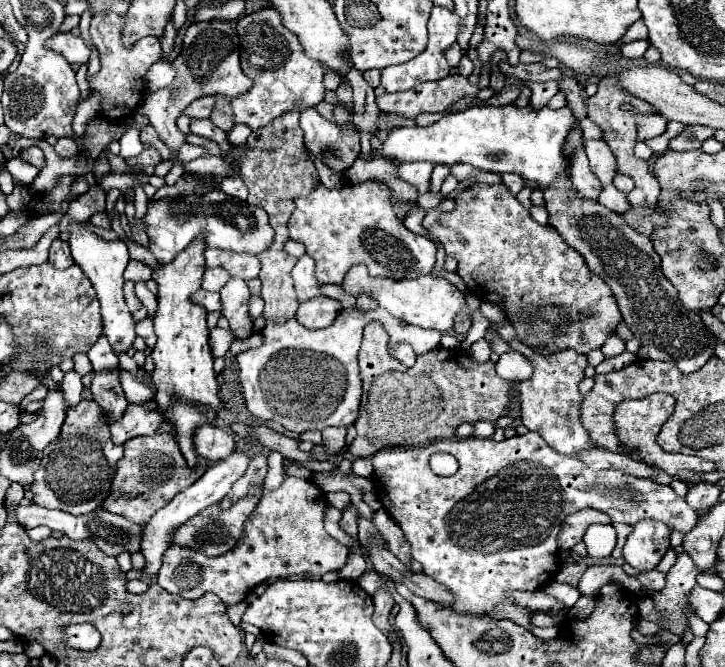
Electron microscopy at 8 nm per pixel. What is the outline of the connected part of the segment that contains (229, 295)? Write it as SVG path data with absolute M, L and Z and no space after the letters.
M232 276L220 290L222 296L222 314L228 318L230 328L236 338L246 338L252 334L252 322L248 316L248 282Z

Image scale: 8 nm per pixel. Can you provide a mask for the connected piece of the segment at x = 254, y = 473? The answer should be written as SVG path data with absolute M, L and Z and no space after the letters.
M256 454L250 458L250 464L244 472L244 476L240 480L234 482L232 490L228 492L228 496L224 496L216 506L218 510L226 510L228 506L232 506L232 502L240 500L244 494L248 494L248 490L252 486L264 486L264 478L266 478L266 472L268 472L268 458L264 454Z

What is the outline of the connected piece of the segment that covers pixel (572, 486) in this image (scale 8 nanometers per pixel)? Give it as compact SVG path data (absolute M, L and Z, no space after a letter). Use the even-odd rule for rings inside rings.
M536 432L512 436L502 442L470 436L464 440L440 440L422 448L388 448L372 456L372 464L372 482L378 490L378 498L410 542L412 558L422 564L426 576L452 592L452 612L476 618L488 618L496 604L504 600L512 602L514 590L534 592L556 578L560 570L556 538L560 534L560 524L572 512L592 506L594 510L610 514L612 522L624 524L636 524L642 518L656 518L670 526L670 530L678 532L690 532L698 522L692 506L688 506L688 502L670 486L636 478L620 470L592 470L578 458L554 452ZM436 450L448 452L458 460L460 468L454 476L442 478L430 470L428 460Z

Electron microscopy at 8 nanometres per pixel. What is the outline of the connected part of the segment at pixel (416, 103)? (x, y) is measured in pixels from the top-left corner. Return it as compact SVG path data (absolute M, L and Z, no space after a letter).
M448 76L446 80L426 82L406 92L384 94L376 98L376 104L384 114L414 120L424 112L446 112L450 104L468 94L478 94L478 86L470 86L464 76Z

